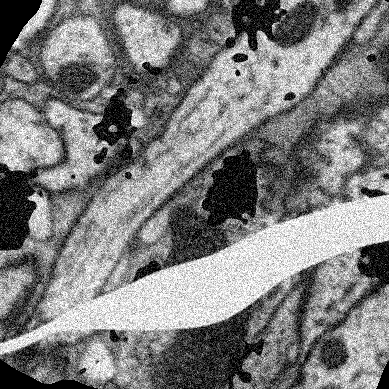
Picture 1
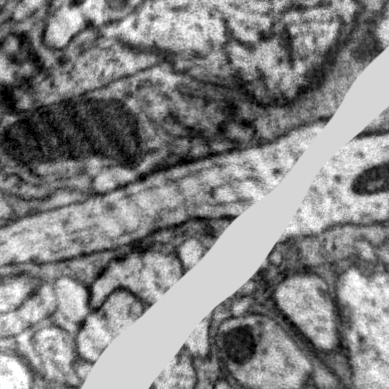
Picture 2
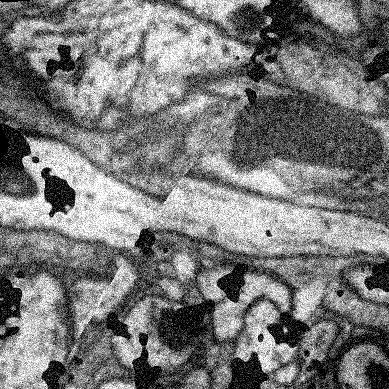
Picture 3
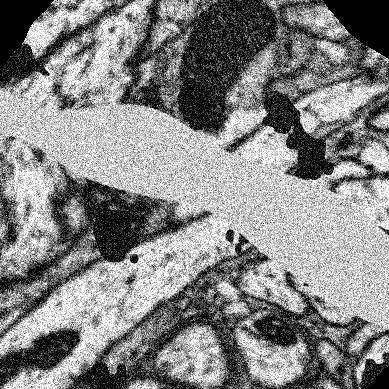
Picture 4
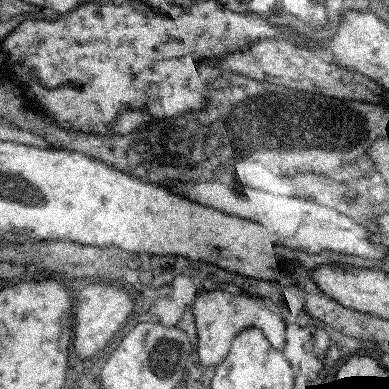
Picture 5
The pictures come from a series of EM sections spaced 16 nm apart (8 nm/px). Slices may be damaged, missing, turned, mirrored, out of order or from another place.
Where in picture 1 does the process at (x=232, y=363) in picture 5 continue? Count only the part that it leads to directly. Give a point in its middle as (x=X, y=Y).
(x=18, y=138)

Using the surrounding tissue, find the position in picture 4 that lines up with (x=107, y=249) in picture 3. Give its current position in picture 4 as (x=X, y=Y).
(x=167, y=304)

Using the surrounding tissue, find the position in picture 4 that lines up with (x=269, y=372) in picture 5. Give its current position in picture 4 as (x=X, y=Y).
(x=383, y=197)

